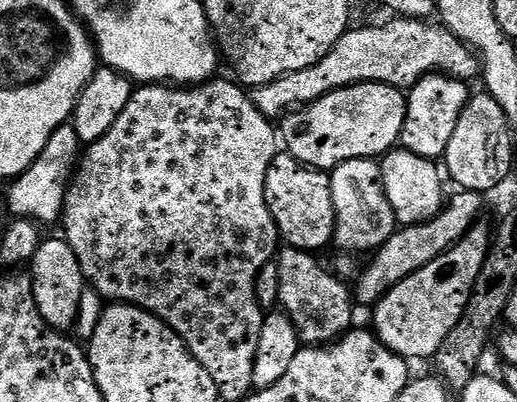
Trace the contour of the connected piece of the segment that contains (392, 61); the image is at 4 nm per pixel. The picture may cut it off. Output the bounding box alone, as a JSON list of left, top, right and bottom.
[251,16,479,120]

